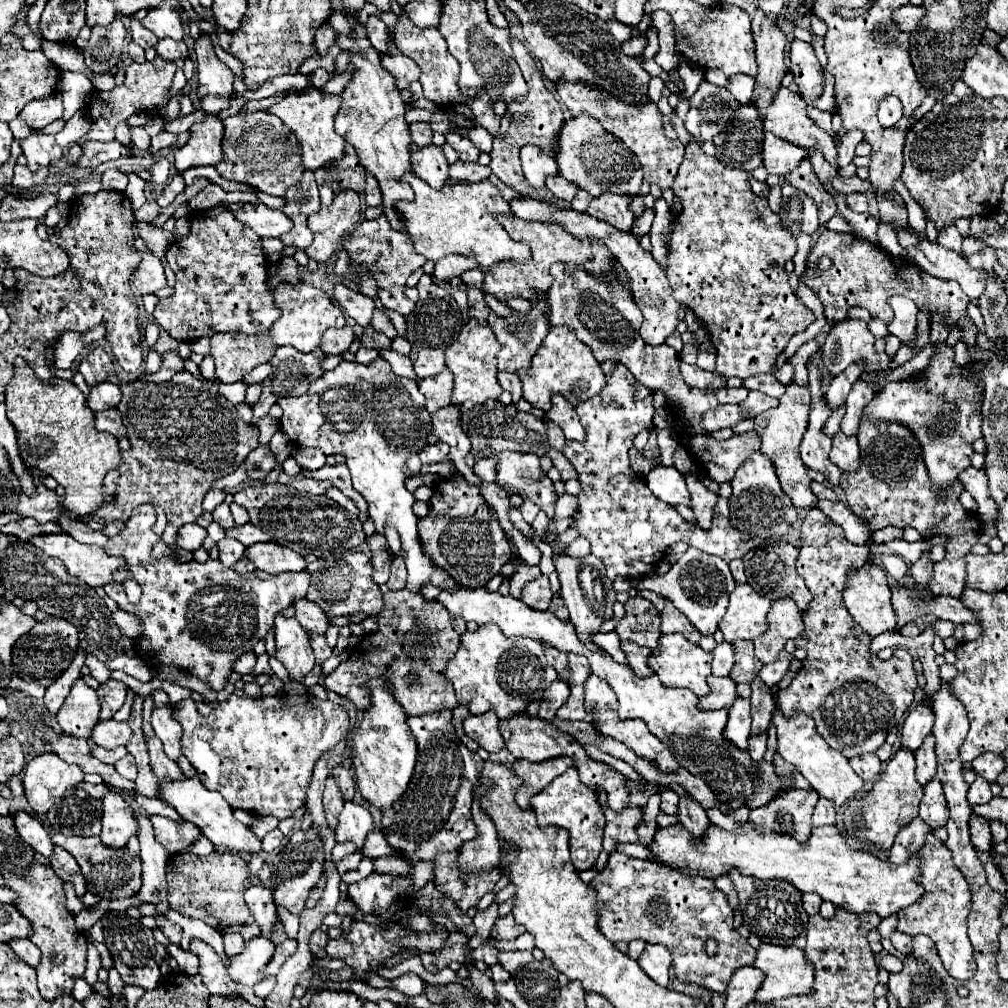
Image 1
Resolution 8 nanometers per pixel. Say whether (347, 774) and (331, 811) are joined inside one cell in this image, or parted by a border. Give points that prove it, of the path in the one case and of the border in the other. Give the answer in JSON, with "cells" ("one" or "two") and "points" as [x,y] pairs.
{"cells":"two","points":[[336,773],[337,785],[339,786],[339,791],[341,792],[341,797],[343,798],[344,802]]}

